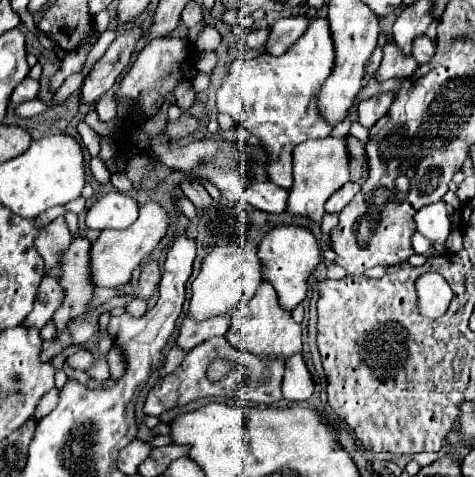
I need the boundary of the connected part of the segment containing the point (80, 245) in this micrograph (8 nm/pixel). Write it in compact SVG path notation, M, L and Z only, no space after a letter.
M74 238L68 250L60 256L60 286L64 290L62 306L54 312L54 324L56 324L56 336L62 332L66 322L80 316L86 310L86 304L92 298L94 286L90 284L90 240L86 238Z

